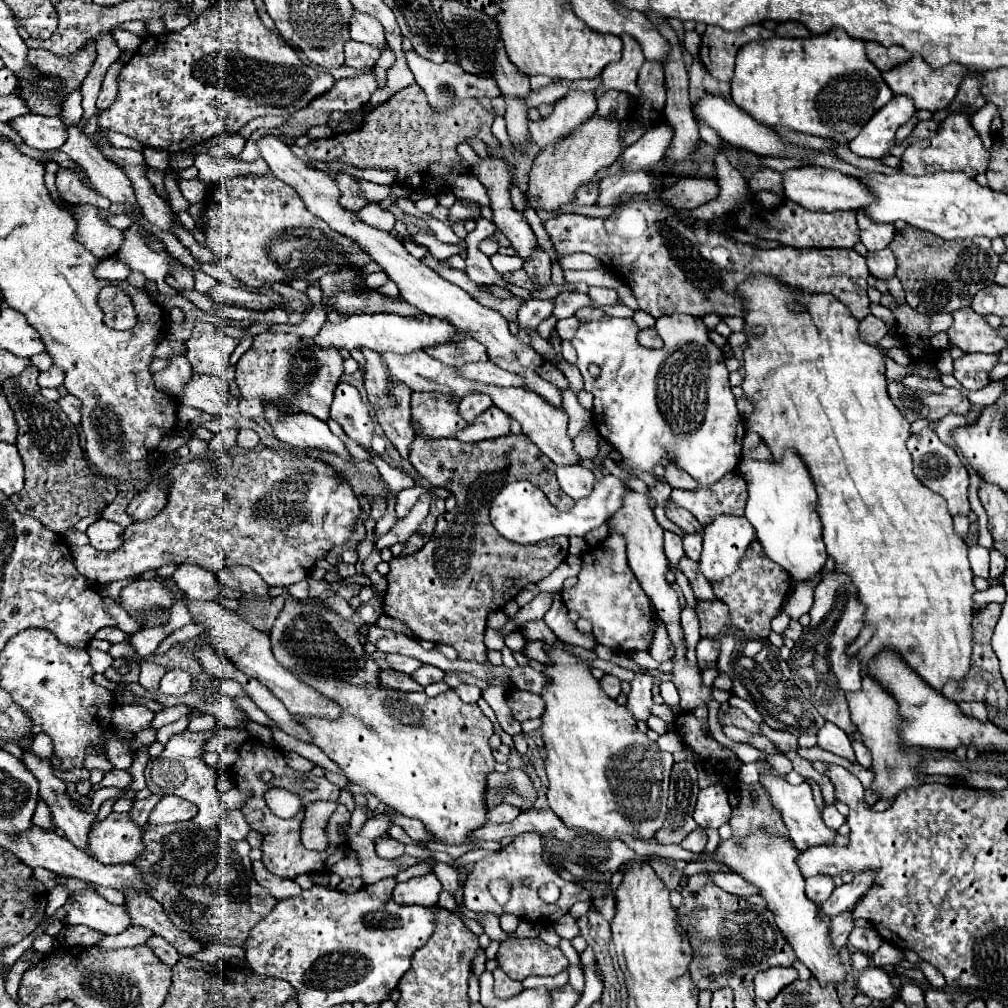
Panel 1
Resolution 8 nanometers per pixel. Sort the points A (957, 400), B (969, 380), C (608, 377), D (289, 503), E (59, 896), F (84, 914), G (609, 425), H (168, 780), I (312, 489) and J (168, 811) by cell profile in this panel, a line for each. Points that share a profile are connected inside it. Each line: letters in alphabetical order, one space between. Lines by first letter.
A
B
C G
D I
E
F
H
J

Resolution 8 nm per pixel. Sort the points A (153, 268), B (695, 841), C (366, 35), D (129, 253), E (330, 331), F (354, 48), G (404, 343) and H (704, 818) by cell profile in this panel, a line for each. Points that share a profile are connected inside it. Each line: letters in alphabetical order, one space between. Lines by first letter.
A D
B
C
E G
F
H

